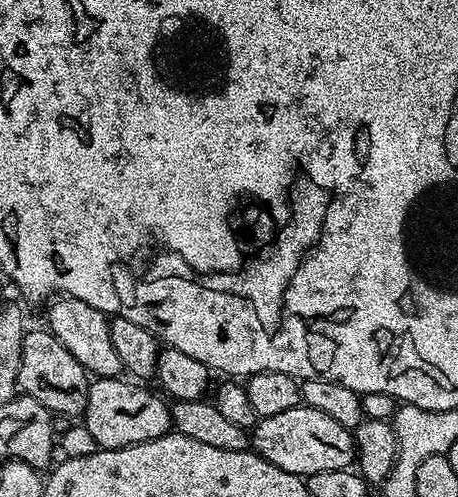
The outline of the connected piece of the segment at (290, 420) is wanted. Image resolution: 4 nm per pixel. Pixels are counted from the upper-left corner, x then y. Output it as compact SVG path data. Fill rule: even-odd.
M305 404L288 408L288 412L280 412L277 416L259 418L249 436L253 453L268 460L268 464L276 464L276 468L284 468L284 472L289 474L307 476L329 470L345 470L356 462L353 433L336 424L332 416L324 416L324 412L316 412L316 408Z

